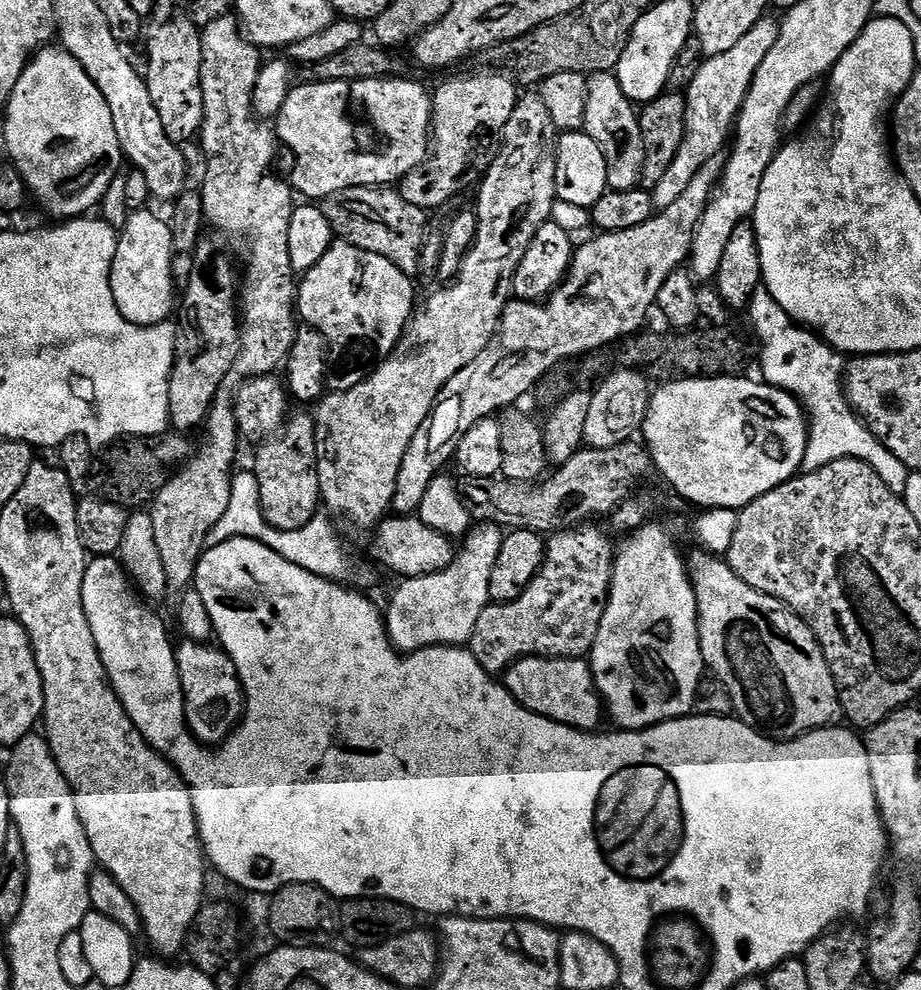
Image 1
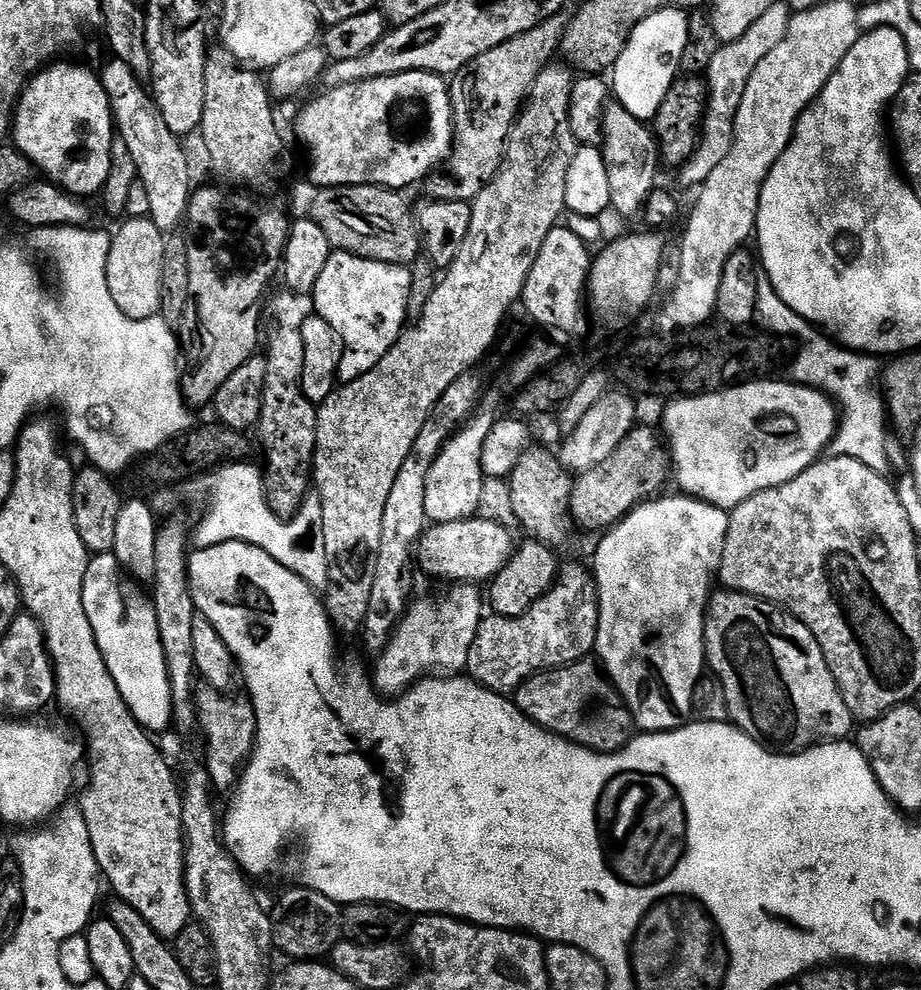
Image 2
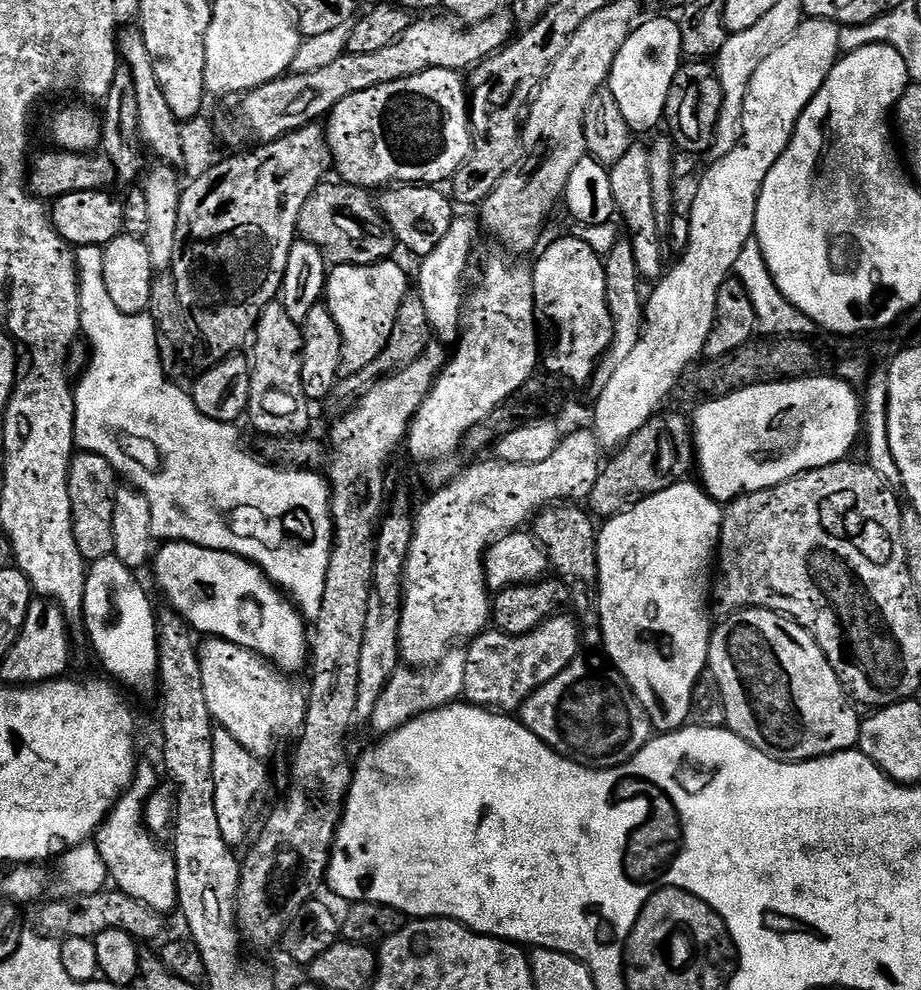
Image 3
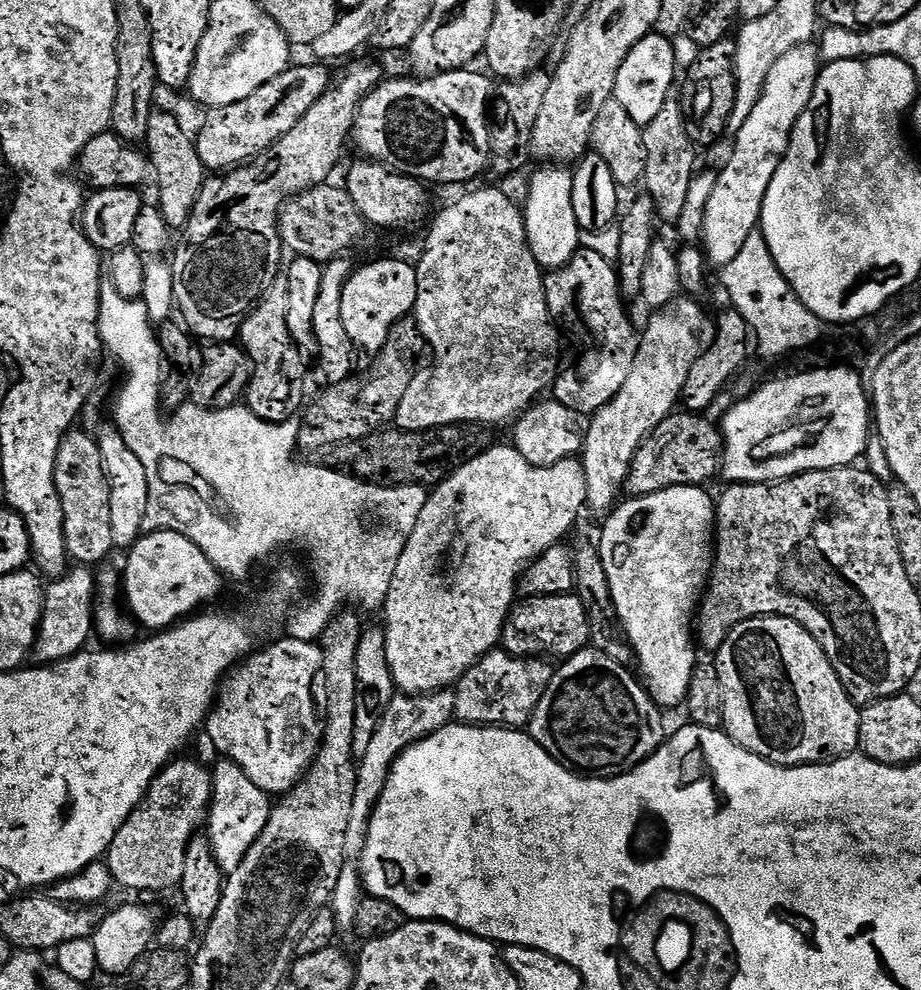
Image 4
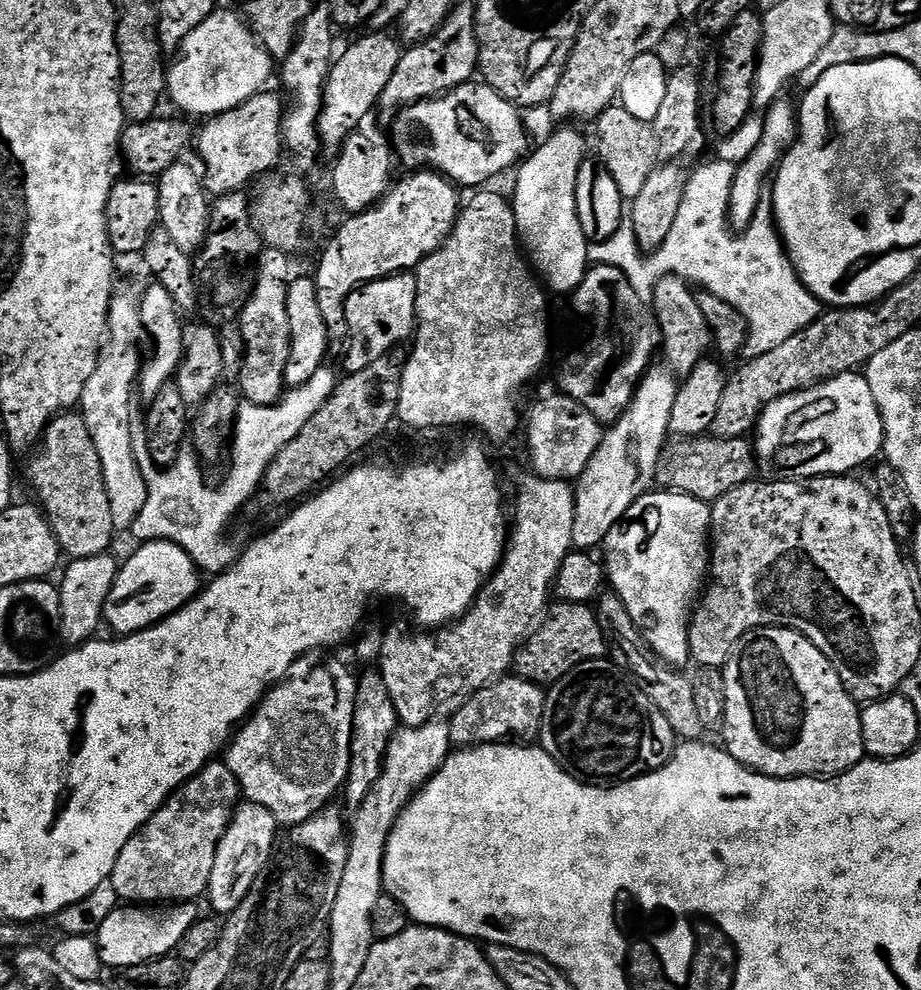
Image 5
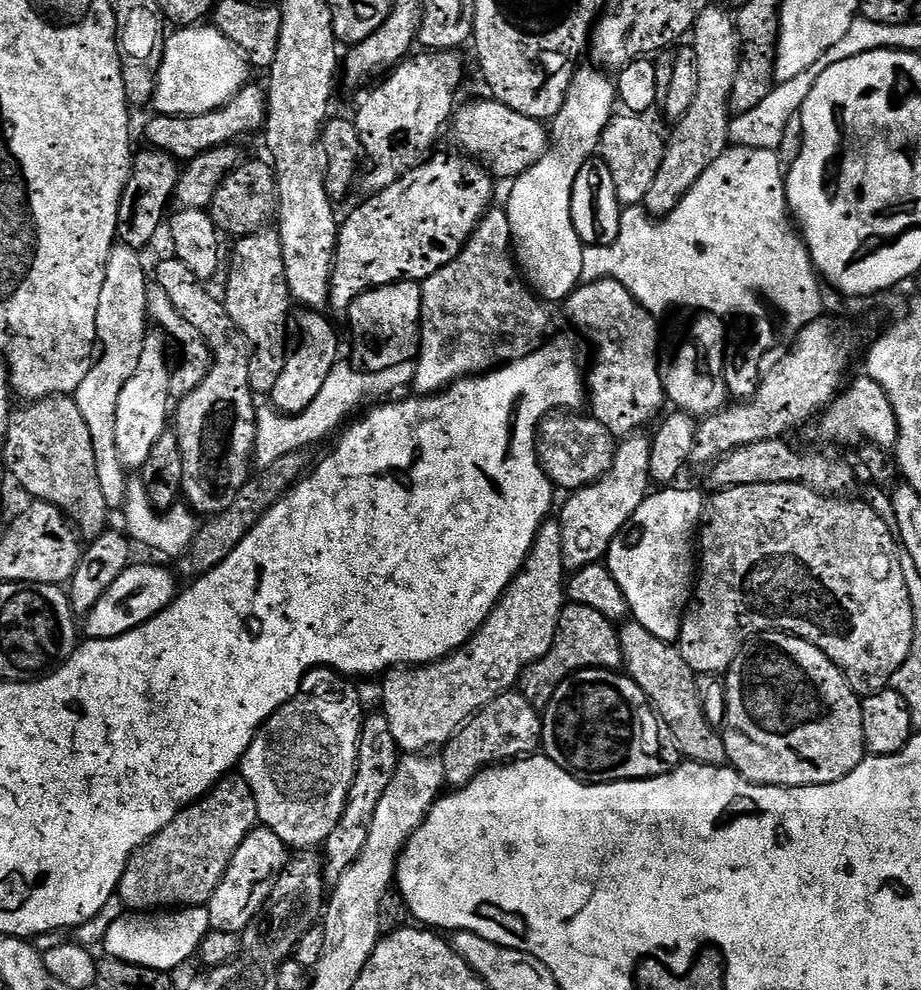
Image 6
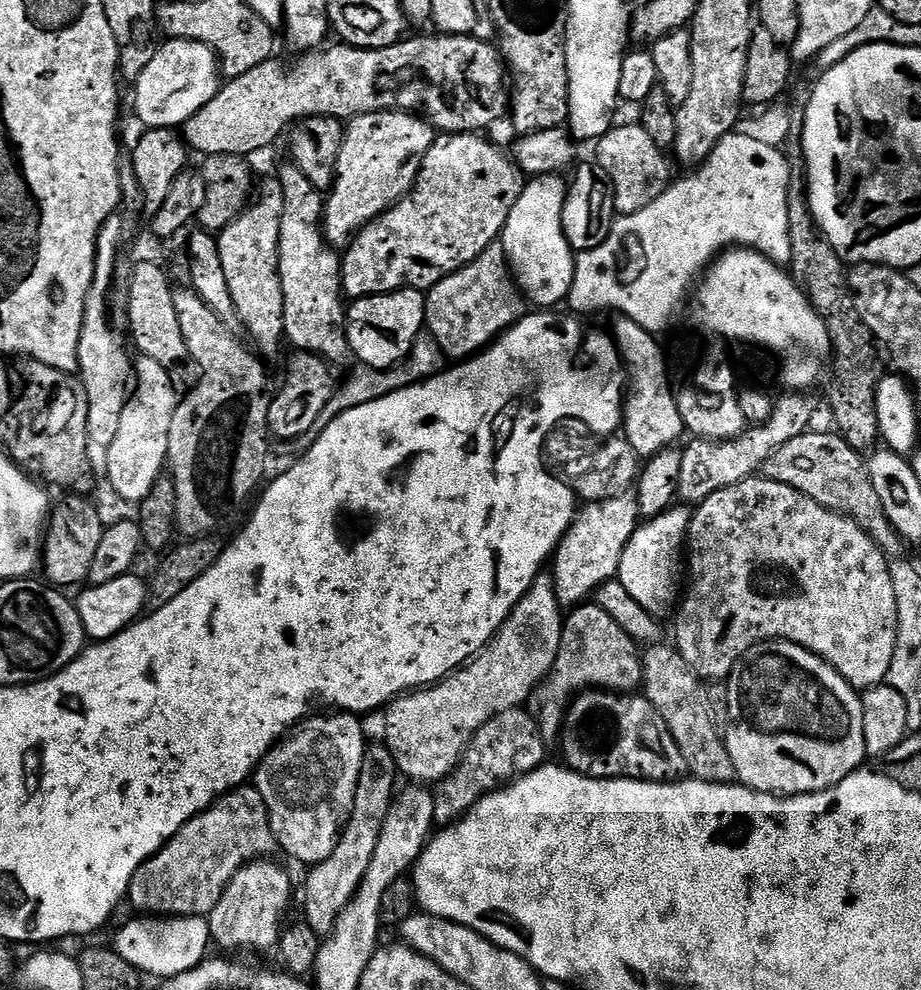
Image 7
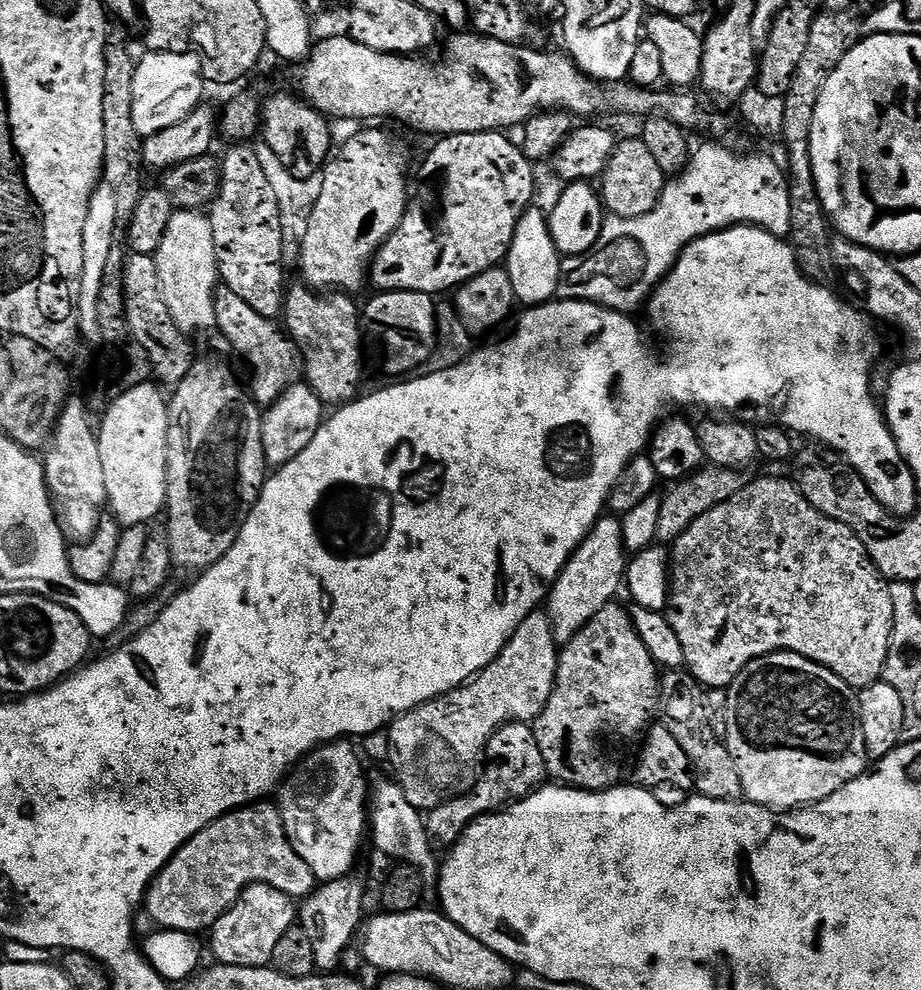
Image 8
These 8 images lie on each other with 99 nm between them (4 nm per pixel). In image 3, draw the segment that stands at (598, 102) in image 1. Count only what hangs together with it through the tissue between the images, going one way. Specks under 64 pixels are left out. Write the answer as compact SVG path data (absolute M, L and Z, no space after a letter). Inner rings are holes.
M640 142L633 143L632 147L627 148L622 154L622 158L618 158L618 162L611 165L610 186L619 219L624 219L624 224L628 227L626 239L632 243L634 262L638 266L641 281L659 281L666 272L666 263L664 264L666 248L658 234L658 225L655 222L654 203L651 198L650 158L648 148L644 144L642 146Z

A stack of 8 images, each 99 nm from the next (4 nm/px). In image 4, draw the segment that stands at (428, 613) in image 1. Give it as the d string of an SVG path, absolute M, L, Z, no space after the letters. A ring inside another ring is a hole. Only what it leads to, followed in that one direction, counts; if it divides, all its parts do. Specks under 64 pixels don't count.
M452 690L430 692L426 696L406 696L398 694L390 702L386 714L382 714L382 722L378 722L378 730L374 730L374 738L370 738L370 747L366 754L359 757L356 769L356 789L354 790L354 806L350 806L350 826L346 830L346 853L349 857L359 857L364 848L364 839L368 833L368 823L388 775L392 773L392 763L398 759L411 744L426 739L430 734L453 723L456 714L456 693Z

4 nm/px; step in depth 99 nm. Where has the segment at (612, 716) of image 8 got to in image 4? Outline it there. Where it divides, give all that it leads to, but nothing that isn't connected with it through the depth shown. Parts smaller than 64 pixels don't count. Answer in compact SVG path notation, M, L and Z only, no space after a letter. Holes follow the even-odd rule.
M567 592L549 596L529 596L513 604L508 621L504 623L502 648L503 651L517 658L553 658L552 656L567 658L589 647L591 639L590 622L586 618L586 606L582 606L580 599L572 592Z

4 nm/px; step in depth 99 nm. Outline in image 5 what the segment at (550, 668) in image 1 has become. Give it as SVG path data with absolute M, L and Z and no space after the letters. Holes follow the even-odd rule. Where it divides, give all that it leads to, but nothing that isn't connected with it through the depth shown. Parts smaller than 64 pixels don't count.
M611 659L582 662L547 689L538 737L539 747L543 748L546 754L550 754L556 764L577 778L612 782L617 778L631 778L643 776L646 772L656 772L672 759L677 743L676 731L672 729L670 722L666 722L662 710L658 710L658 706L654 706L654 702L646 698L644 689L621 672Z

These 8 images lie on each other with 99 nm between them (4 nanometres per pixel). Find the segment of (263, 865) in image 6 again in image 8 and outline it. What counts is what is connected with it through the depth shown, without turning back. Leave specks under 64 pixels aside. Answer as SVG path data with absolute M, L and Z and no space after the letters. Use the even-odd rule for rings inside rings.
M251 884L237 898L236 905L226 910L210 930L214 958L222 964L267 967L282 934L290 930L297 920L298 908L293 897L271 888L269 884Z

